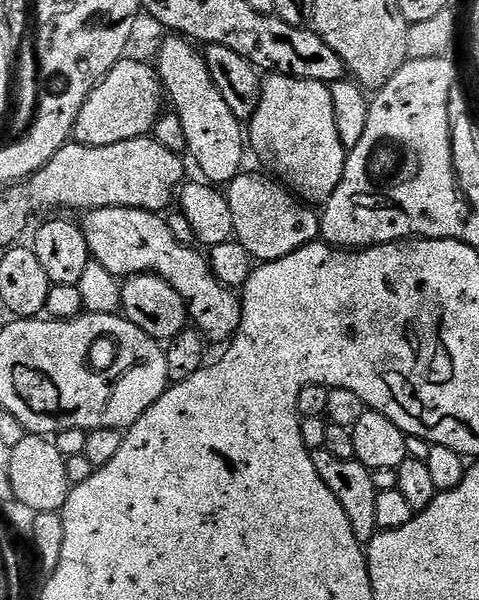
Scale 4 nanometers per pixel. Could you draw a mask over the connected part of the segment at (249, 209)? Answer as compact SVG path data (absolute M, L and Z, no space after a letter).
M241 172L233 182L227 183L226 193L230 216L234 216L235 241L246 248L253 260L257 263L282 260L282 256L290 256L290 252L298 252L298 248L320 238L322 218L312 211L315 209L309 203L297 198L289 187L267 173L248 173Z

